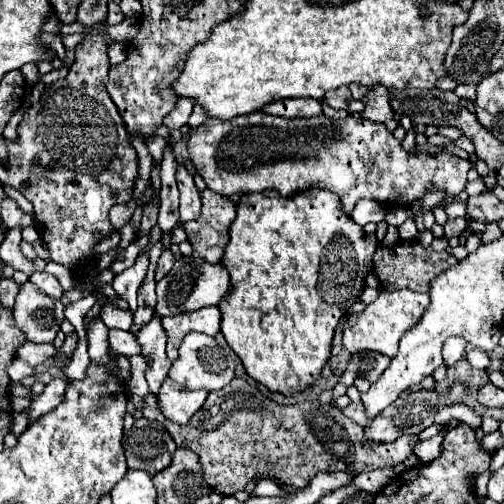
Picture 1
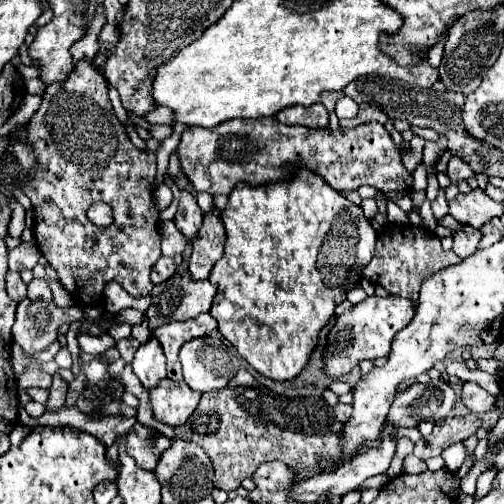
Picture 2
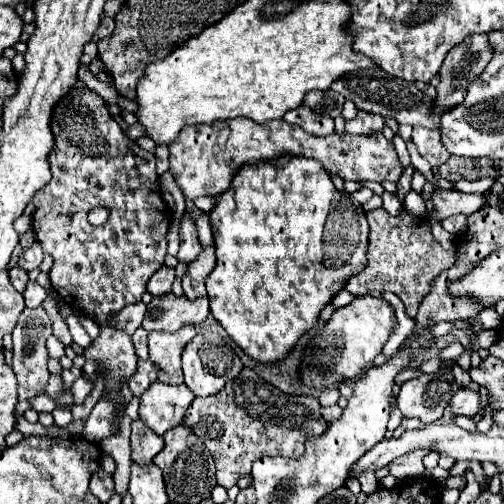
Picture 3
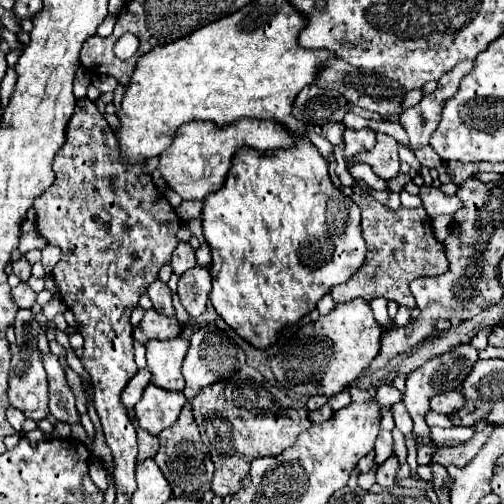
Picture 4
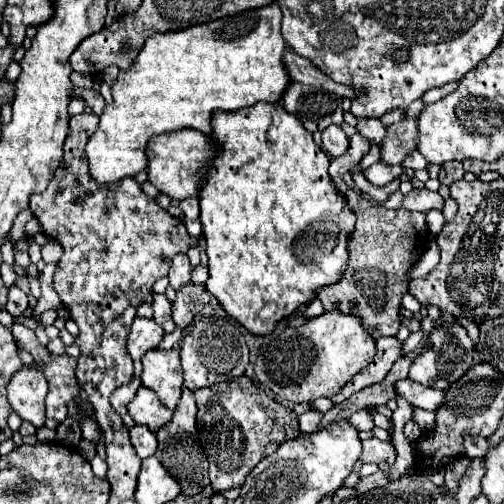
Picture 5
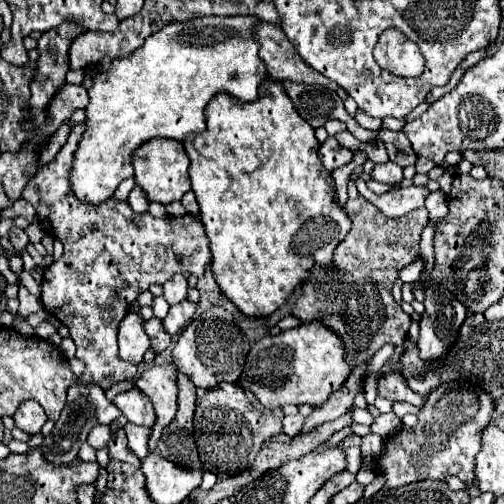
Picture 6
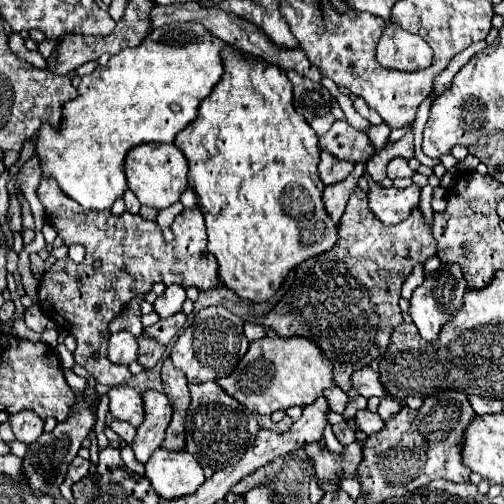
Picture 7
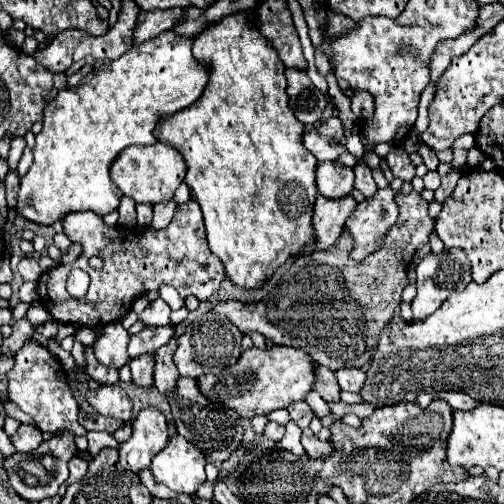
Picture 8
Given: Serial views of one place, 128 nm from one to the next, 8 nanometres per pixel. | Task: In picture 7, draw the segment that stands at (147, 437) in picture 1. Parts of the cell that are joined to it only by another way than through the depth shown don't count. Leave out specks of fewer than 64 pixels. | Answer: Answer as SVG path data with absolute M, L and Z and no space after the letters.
M110 420L110 422L108 422L108 428L114 430L114 432L116 432L122 440L126 440L128 444L132 444L132 440L134 440L134 436L136 436L136 428L134 428L132 424L128 424L128 422Z

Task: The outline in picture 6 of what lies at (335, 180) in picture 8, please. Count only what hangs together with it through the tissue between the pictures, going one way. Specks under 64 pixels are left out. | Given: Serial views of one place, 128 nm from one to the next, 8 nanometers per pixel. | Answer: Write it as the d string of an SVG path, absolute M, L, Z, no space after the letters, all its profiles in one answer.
M328 136L328 140L324 144L320 144L318 156L328 172L334 172L336 168L340 168L352 160L352 152L346 148L340 148L336 138L332 138L332 136Z

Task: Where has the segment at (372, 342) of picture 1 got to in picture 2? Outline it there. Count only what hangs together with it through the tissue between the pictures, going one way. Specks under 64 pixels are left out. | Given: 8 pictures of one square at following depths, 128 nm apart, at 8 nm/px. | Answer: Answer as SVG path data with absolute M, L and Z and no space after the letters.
M370 296L364 302L352 306L348 312L336 318L328 342L326 342L326 354L324 354L324 368L326 376L340 378L348 374L354 366L358 366L362 360L374 360L380 356L388 356L392 338L398 330L402 330L414 316L414 304L406 298L398 296Z

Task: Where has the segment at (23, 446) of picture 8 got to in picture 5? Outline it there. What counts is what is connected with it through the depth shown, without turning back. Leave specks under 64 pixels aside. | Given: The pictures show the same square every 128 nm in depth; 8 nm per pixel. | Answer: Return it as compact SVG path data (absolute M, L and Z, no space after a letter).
M22 368L8 384L8 400L14 412L34 424L44 426L44 398L48 394L48 382L36 368Z

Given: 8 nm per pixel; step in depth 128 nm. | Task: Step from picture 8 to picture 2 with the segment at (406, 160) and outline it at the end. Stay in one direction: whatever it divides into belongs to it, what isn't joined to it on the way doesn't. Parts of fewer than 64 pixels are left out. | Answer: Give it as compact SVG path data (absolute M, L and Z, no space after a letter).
M276 118L228 120L216 128L186 128L176 152L182 172L194 186L194 192L212 196L228 196L238 180L248 184L284 180L292 174L294 166L306 166L324 176L324 180L338 192L358 190L362 184L382 192L410 192L412 188L412 174L404 168L398 146L378 122L360 124L356 128L312 130L304 126L286 126Z

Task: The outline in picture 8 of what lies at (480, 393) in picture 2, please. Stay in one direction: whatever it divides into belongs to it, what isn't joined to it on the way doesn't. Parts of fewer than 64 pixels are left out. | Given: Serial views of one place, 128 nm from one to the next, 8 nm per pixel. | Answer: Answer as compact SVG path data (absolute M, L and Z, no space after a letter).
M340 368L340 372L334 372L338 384L346 392L360 392L366 380L366 372L358 368Z

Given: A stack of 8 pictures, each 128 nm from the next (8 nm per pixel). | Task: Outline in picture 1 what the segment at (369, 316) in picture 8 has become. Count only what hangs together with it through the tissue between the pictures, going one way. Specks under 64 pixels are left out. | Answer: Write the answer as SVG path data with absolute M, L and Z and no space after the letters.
M418 238L412 240L398 240L390 248L378 248L374 254L374 272L380 278L384 290L414 290L414 292L428 292L430 280L434 280L440 272L454 266L458 260L450 252L436 252L430 246L424 248Z

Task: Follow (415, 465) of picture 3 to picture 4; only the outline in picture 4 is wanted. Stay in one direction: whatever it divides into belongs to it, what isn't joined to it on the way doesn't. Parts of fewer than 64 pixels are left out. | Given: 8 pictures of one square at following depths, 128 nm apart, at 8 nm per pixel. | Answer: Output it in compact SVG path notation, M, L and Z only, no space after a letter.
M396 456L388 458L380 468L376 468L376 484L384 486L384 488L392 488L398 468L400 468L400 464L398 464Z

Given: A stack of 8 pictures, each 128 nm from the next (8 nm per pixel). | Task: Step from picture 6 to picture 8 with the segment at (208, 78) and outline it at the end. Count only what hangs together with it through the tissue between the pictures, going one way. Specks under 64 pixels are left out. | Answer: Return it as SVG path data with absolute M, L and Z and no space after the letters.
M166 30L140 46L132 46L118 60L112 60L100 70L88 74L78 86L62 90L52 104L48 104L42 120L44 126L36 134L34 162L22 176L20 192L16 196L18 216L36 224L52 226L56 220L62 220L72 212L90 210L98 216L104 216L118 208L122 192L110 180L110 166L116 156L132 144L156 144L158 140L154 136L154 128L158 120L184 110L196 102L206 88L208 72L204 64L192 58L192 40L194 38L184 38L172 30Z

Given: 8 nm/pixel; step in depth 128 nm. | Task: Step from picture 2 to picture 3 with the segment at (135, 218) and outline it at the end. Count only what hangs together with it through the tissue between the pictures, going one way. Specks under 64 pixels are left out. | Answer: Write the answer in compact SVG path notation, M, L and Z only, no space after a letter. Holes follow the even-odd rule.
M74 86L70 94L54 108L52 132L54 132L54 150L48 156L50 168L52 168L52 180L48 182L48 186L38 190L32 198L32 204L36 206L32 228L44 252L54 256L50 282L52 282L52 288L58 292L60 300L64 300L64 304L68 306L74 306L74 310L80 310L82 314L98 320L96 324L100 328L100 334L84 350L84 356L86 360L100 364L98 370L106 378L104 392L112 400L114 414L118 420L122 414L122 406L124 406L120 386L124 380L134 376L138 356L134 352L130 334L118 328L112 328L108 320L110 316L118 314L124 306L140 302L142 294L146 292L146 284L150 276L164 264L164 258L168 254L166 236L168 236L168 226L170 226L170 214L168 214L170 208L164 204L162 194L160 194L154 154L142 150L138 144L126 138L120 124L112 120L102 96L94 94L88 88ZM98 206L108 208L110 216L106 224L92 226L88 222L88 212Z

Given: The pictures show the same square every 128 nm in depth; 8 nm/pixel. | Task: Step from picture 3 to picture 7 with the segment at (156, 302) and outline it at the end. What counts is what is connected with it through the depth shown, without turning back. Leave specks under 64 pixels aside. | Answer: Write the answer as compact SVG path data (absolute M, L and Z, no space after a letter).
M120 330L108 338L108 360L114 364L132 364L136 360L138 342L128 330Z

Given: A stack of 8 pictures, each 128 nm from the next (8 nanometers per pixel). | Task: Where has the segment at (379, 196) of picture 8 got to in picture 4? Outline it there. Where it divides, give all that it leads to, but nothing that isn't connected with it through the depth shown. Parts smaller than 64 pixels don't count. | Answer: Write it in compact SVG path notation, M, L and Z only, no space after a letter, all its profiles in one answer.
M422 186L418 196L430 218L436 218L440 214L454 214L458 208L462 208L462 202L456 196L446 196L440 188L434 186Z

